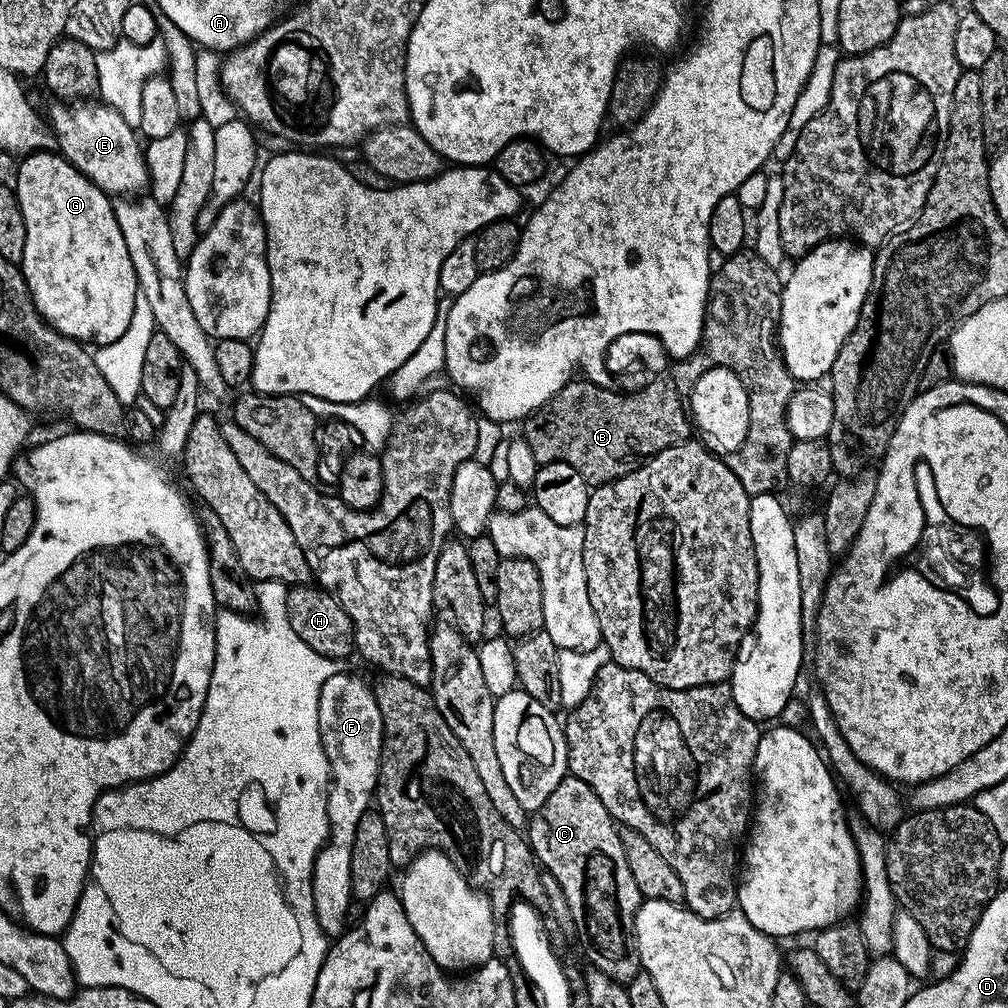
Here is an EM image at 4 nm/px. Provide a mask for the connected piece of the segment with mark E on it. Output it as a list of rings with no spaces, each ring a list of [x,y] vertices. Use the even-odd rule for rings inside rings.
[[[56,102],[52,108],[50,127],[52,135],[56,137],[56,148],[59,155],[77,168],[82,175],[90,178],[109,194],[140,194],[149,187],[147,163],[144,160],[144,151],[141,137],[137,129],[132,128],[122,114],[118,114],[108,104],[103,102]]]

